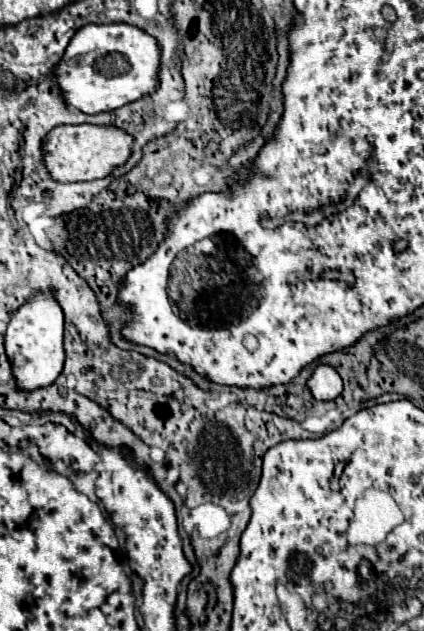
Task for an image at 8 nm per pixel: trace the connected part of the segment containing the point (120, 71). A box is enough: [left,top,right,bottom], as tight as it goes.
[52,24,158,114]

